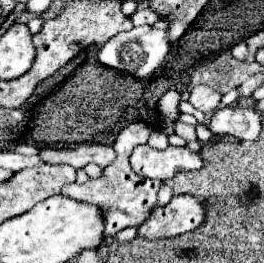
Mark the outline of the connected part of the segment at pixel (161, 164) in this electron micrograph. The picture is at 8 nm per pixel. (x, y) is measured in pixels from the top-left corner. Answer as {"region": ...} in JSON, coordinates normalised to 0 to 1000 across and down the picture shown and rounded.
{"region":[[[564,548],[519,555],[489,616],[527,669],[587,677],[610,692],[655,677],[693,646],[754,646],[769,631],[761,593],[746,578],[723,578],[716,563],[640,555],[625,570],[587,570]]]}

